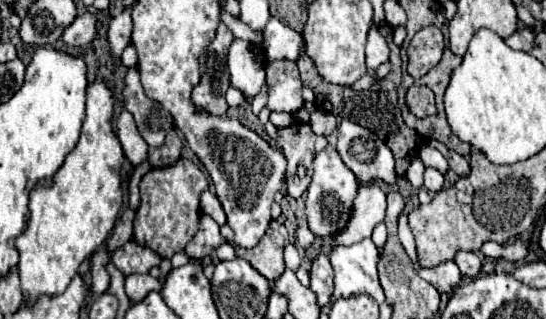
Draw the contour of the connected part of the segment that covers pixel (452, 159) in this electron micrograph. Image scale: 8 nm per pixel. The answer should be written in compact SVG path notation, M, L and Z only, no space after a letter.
M431 139L429 141L429 145L431 147L435 147L435 149L439 149L445 157L447 157L447 161L449 161L449 167L459 175L459 177L465 177L465 175L469 175L471 173L471 169L469 169L469 163L459 155L459 153L455 153L455 151L449 151L443 143L439 143L437 139Z

